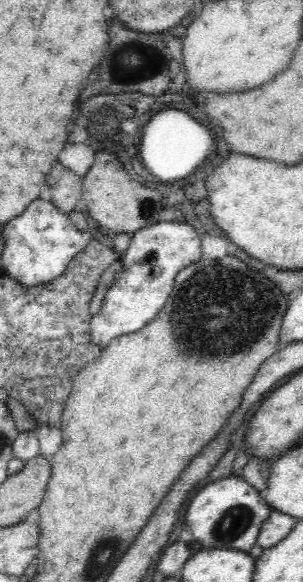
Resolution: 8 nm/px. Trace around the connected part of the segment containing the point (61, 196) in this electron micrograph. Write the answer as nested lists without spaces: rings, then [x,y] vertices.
[[[56,162],[45,182],[50,188],[51,203],[63,213],[71,213],[79,208],[82,181],[83,177],[64,168],[60,162]]]

